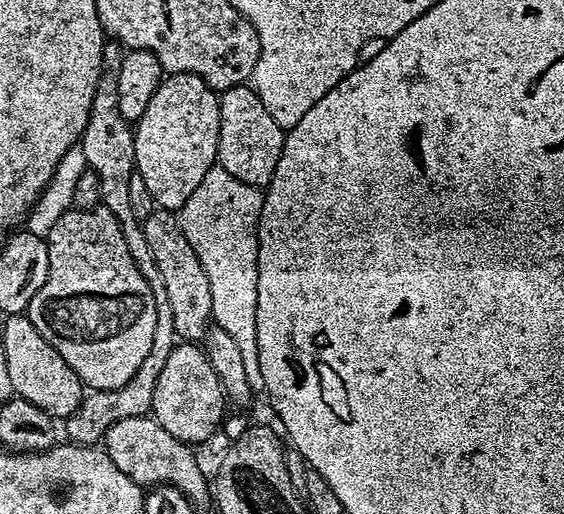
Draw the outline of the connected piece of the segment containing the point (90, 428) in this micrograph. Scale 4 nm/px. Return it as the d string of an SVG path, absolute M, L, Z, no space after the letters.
M109 39L102 50L102 74L98 78L98 90L94 92L94 102L90 102L90 118L86 122L84 132L80 135L78 147L86 154L88 171L98 176L101 190L100 203L109 208L118 218L122 226L122 234L126 238L126 247L142 270L142 278L150 286L156 303L156 325L154 326L154 346L150 346L150 354L146 354L142 366L138 366L138 374L126 382L126 386L118 386L118 390L92 390L84 397L84 401L64 421L64 432L73 444L96 446L104 439L104 435L122 418L131 416L147 416L152 411L154 398L154 382L158 382L158 374L162 374L162 366L166 358L170 358L170 350L176 347L178 337L174 330L174 313L170 310L170 302L166 299L166 285L162 283L162 274L158 274L158 266L154 262L154 254L150 254L150 245L146 242L141 221L137 220L134 210L130 208L130 178L136 175L136 159L134 158L133 125L122 118L122 110L118 110L118 74L122 71L122 58L126 49L119 40Z

